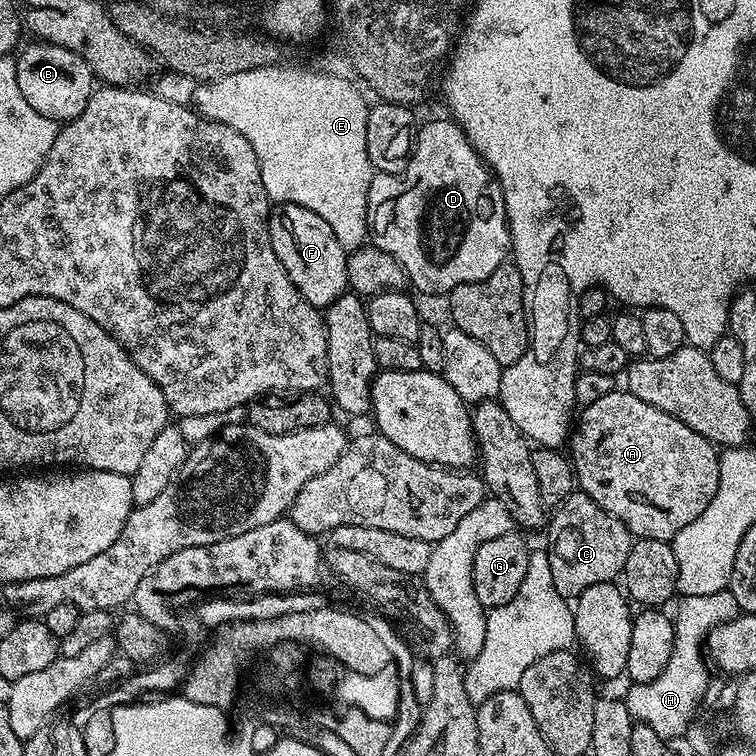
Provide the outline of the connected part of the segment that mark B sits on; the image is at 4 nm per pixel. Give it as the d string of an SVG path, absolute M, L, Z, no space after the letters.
M25 43L19 49L20 56L15 57L18 90L22 90L22 98L26 98L26 102L46 118L57 122L76 120L78 114L86 110L86 102L90 102L94 91L92 67L84 57L74 54L74 50L66 50L66 46L31 43Z

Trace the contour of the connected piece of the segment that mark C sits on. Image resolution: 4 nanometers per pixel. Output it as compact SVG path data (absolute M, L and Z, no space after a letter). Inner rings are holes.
M579 490L563 500L555 512L556 517L553 520L551 517L546 528L552 543L547 549L551 577L558 594L572 602L590 586L615 581L623 573L626 554L630 554L634 537L622 521L614 518L614 514L602 510L594 498Z

